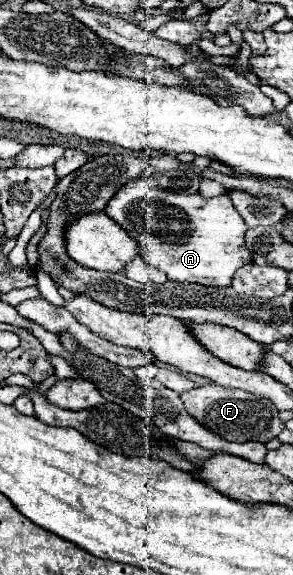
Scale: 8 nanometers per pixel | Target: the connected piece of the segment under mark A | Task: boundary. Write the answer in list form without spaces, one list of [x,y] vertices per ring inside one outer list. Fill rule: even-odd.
[[[148,176],[128,180],[106,204],[104,212],[118,222],[136,242],[148,264],[166,272],[174,282],[196,282],[212,288],[228,288],[238,268],[250,264],[244,246],[244,224],[228,194],[202,198],[200,194],[174,194],[148,188]]]

